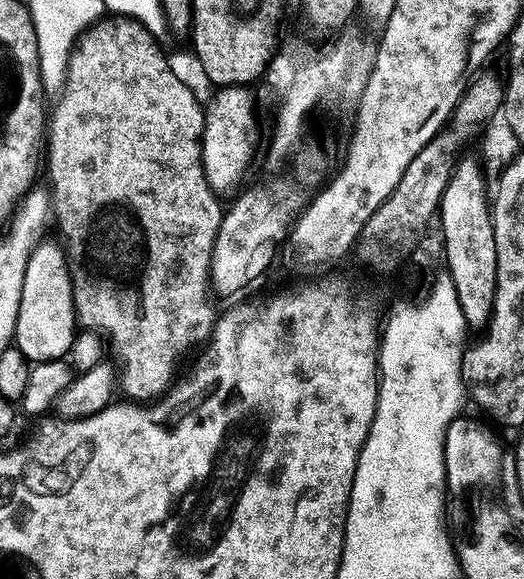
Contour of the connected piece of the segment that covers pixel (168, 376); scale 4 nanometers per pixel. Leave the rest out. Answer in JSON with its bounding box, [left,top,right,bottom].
[46,17,222,401]

